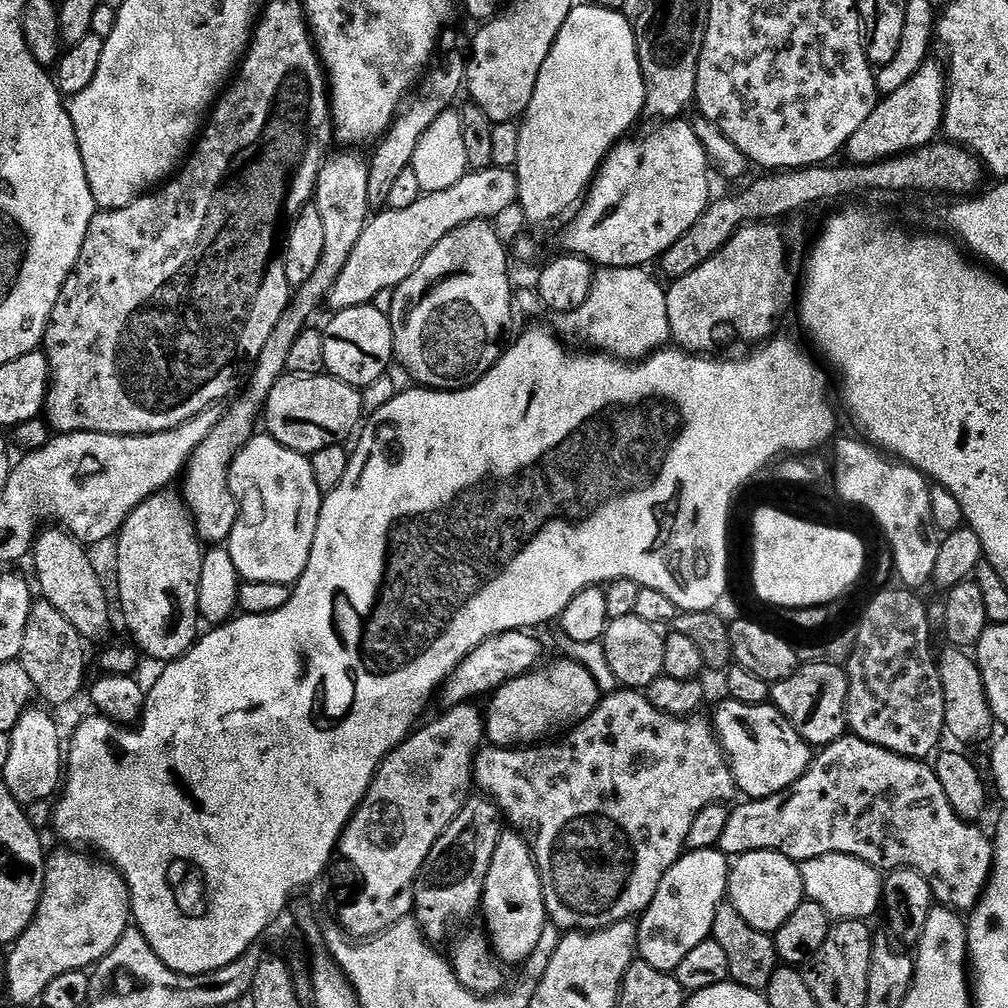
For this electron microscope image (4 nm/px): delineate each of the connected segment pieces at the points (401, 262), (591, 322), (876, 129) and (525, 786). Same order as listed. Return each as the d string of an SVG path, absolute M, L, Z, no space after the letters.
M489 165L486 168L478 168L471 169L468 171L463 178L458 180L454 186L450 186L450 188L446 188L446 190L442 191L434 191L429 193L423 193L420 195L415 202L410 204L410 206L402 209L394 209L394 208L386 208L385 211L376 215L376 213L365 223L363 232L359 234L359 238L355 245L353 246L351 253L349 254L346 262L343 264L342 270L339 272L339 276L337 276L330 292L328 295L329 301L332 300L331 307L333 309L346 309L350 306L362 305L365 303L373 303L377 298L376 296L382 293L384 290L389 291L395 289L395 287L401 282L403 282L406 278L410 276L413 270L416 268L418 262L422 260L422 258L429 252L433 246L437 245L438 242L442 240L450 232L450 230L456 229L458 226L465 224L468 221L474 220L494 220L494 217L504 213L511 205L512 207L517 203L517 178L516 173L513 169L504 168L500 165Z
M600 268L593 275L590 298L586 298L586 302L582 302L582 306L573 312L565 312L559 317L559 335L565 341L581 340L584 343L581 345L611 354L625 362L639 361L669 343L672 331L666 310L667 297L665 285L660 285L644 268Z
M933 62L925 63L904 86L885 95L877 103L870 118L858 126L858 134L850 138L846 149L846 156L849 156L847 159L853 165L870 165L932 144L942 132L945 99L945 69Z
M624 686L619 690L612 690L607 693L596 705L596 707L587 715L583 717L585 719L581 722L581 724L576 724L572 729L569 730L568 733L565 734L561 740L552 740L549 744L547 742L535 742L529 743L527 746L515 746L515 747L497 747L497 746L485 746L483 749L481 747L479 751L475 753L472 765L471 765L471 775L476 776L476 784L481 788L483 795L487 797L487 799L491 800L493 804L496 805L497 809L502 813L503 819L507 822L513 829L521 834L529 834L528 832L536 832L536 841L531 841L531 851L534 860L536 861L537 872L541 878L541 886L544 891L544 900L545 905L548 907L548 915L550 917L551 923L553 925L557 924L560 927L560 930L576 930L581 927L580 924L583 920L588 920L591 916L600 916L603 912L608 912L613 908L616 911L614 914L616 920L626 920L632 917L635 917L637 914L644 911L645 908L648 907L648 904L652 900L652 895L654 894L654 890L658 890L658 882L664 877L664 871L666 871L669 866L675 862L679 856L682 855L682 849L685 847L684 839L686 841L689 839L690 833L693 831L692 823L695 820L695 816L698 815L700 811L703 810L708 804L714 804L717 802L727 801L727 796L734 792L734 781L732 778L732 771L728 769L728 762L724 758L724 750L720 747L720 741L717 740L716 735L714 733L714 729L711 723L705 722L704 724L700 720L688 720L692 718L685 718L680 714L673 714L671 712L664 712L661 709L655 708L651 702L648 701L645 693L640 690L633 690L631 687Z

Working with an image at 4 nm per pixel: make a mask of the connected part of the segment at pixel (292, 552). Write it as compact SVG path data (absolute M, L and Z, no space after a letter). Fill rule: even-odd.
M267 434L253 435L248 438L246 442L237 449L235 456L232 459L232 464L229 466L228 470L228 484L229 490L232 492L233 498L236 500L237 513L236 521L233 523L233 528L229 532L229 536L226 539L226 549L229 552L230 558L233 560L234 570L237 571L239 579L241 581L247 582L249 584L283 584L285 586L291 585L296 579L300 577L300 570L302 567L301 557L296 557L296 555L301 555L302 544L300 548L300 515L304 512L304 503L308 500L308 491L314 488L313 477L312 477L312 465L310 463L309 457L303 456L303 451L297 450L295 448L287 448L285 444L278 443L277 440L273 439L272 436Z

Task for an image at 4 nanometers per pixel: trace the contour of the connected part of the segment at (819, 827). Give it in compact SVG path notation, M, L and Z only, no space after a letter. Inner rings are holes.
M845 734L840 736L832 744L826 744L811 757L810 763L805 767L804 772L798 779L793 781L788 788L782 789L781 792L774 792L770 796L759 798L748 798L731 809L729 821L722 832L718 847L725 854L734 854L743 850L770 850L771 852L782 852L785 854L797 854L804 852L811 857L818 856L824 852L841 852L844 855L852 855L856 859L864 860L873 866L880 866L884 856L888 860L893 860L893 865L903 866L905 869L912 869L925 879L929 884L929 890L932 891L933 897L941 905L947 906L953 910L971 910L976 907L976 903L990 879L992 871L992 853L994 844L991 839L984 837L984 832L975 823L964 820L954 810L954 806L947 800L943 792L942 784L936 777L933 769L929 767L924 760L913 760L910 756L903 756L897 752L886 750L882 746L874 746L865 740L859 740L857 736Z

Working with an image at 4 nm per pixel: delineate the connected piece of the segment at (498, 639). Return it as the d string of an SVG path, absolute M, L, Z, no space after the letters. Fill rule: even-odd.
M528 630L496 632L493 636L487 636L485 640L481 640L451 669L450 675L443 685L445 694L450 698L449 701L469 701L471 698L476 698L472 696L478 695L479 692L486 691L485 693L487 693L503 682L535 669L541 663L539 660L544 648L540 645L539 638L531 636L532 634Z

